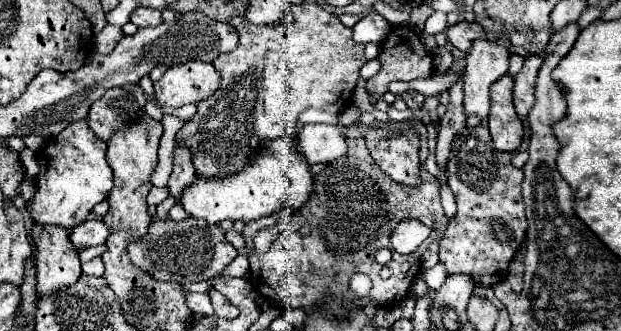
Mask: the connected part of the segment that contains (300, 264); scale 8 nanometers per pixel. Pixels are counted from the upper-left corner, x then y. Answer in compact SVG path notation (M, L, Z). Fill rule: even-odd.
M421 123L417 129L419 137L421 137L421 183L411 187L411 185L401 185L395 183L387 173L383 173L377 163L371 159L369 151L367 151L367 143L365 143L365 131L367 127L351 127L345 131L347 135L347 143L349 143L349 155L333 161L327 165L325 171L321 171L319 175L315 175L315 187L313 193L307 201L307 205L303 205L299 211L291 211L291 209L281 209L279 213L273 213L265 219L259 221L249 221L245 223L245 231L243 231L243 239L245 239L245 249L249 251L249 265L251 265L251 285L253 291L257 291L261 297L265 297L271 305L275 305L281 311L291 311L291 309L303 309L305 313L313 313L319 311L319 301L323 301L325 297L331 299L329 307L337 307L343 315L345 311L345 303L353 301L353 291L349 289L349 279L355 273L365 273L371 277L373 287L371 287L371 301L381 305L381 307L391 307L401 303L407 295L409 289L413 285L413 281L417 279L417 273L421 271L421 255L423 251L427 251L427 247L431 245L433 239L443 237L445 227L447 227L447 217L443 215L443 207L441 207L441 197L439 197L439 181L427 173L425 169L425 159L427 159L427 129ZM403 219L419 219L421 223L429 225L431 235L419 245L419 249L415 253L409 255L399 255L393 253L393 259L387 263L387 267L393 271L393 275L383 281L379 277L381 265L375 261L375 253L383 247L391 247L391 231L399 225L399 221Z

